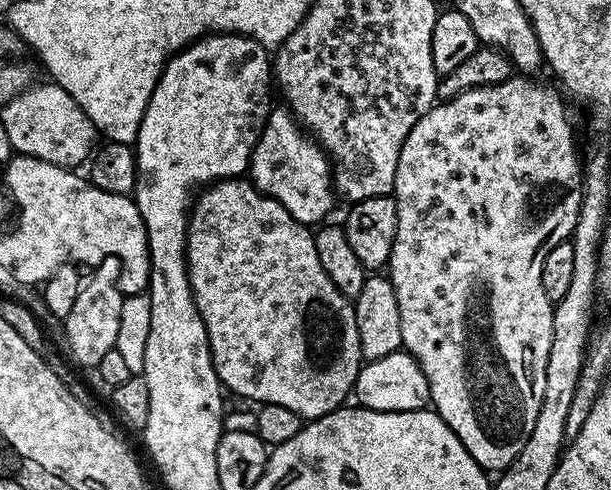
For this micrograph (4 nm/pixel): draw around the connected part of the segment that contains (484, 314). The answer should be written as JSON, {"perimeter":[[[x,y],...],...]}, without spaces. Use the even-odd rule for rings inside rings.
{"perimeter":[[[513,76],[507,78],[504,82],[499,82],[493,86],[479,86],[473,90],[462,92],[458,96],[447,100],[440,100],[433,105],[432,109],[427,110],[410,128],[406,140],[402,144],[402,152],[398,156],[398,168],[396,169],[396,184],[394,187],[394,197],[396,200],[396,211],[398,212],[398,228],[394,236],[394,246],[390,252],[390,260],[386,267],[386,277],[391,280],[394,288],[394,296],[398,300],[398,320],[402,324],[402,346],[407,353],[416,359],[418,365],[428,381],[428,393],[430,395],[431,405],[444,423],[452,429],[462,440],[466,452],[474,456],[474,460],[485,472],[502,472],[522,452],[522,447],[526,445],[526,440],[530,440],[530,432],[534,432],[534,420],[538,420],[538,408],[542,408],[542,392],[546,392],[546,360],[550,356],[550,340],[552,339],[552,311],[554,303],[542,292],[542,264],[546,264],[546,256],[550,256],[550,248],[558,248],[558,244],[571,239],[574,228],[578,224],[578,212],[582,204],[582,158],[576,155],[576,142],[572,139],[572,126],[568,123],[568,114],[564,111],[564,106],[560,103],[561,95],[551,90],[548,86],[539,86],[536,82],[531,82],[528,76]]]}

